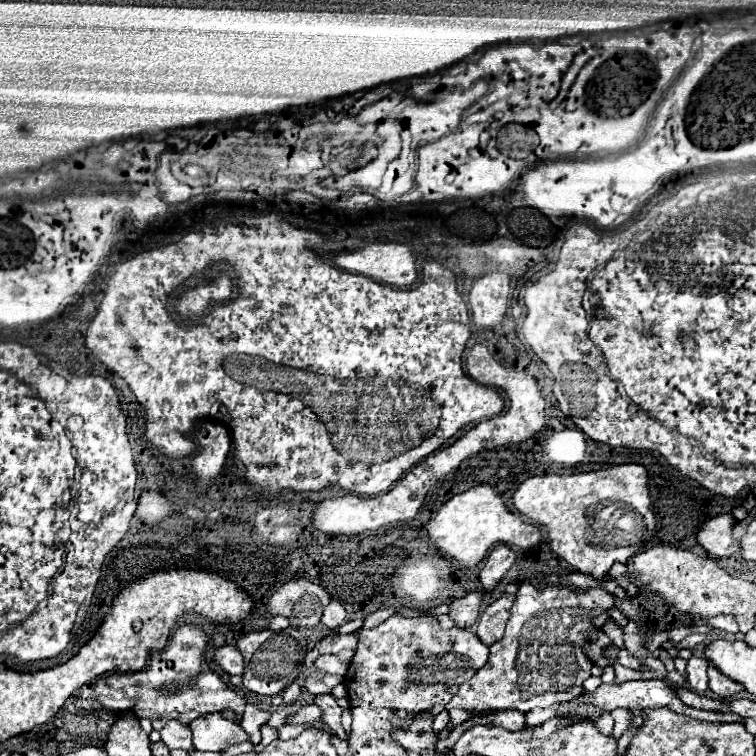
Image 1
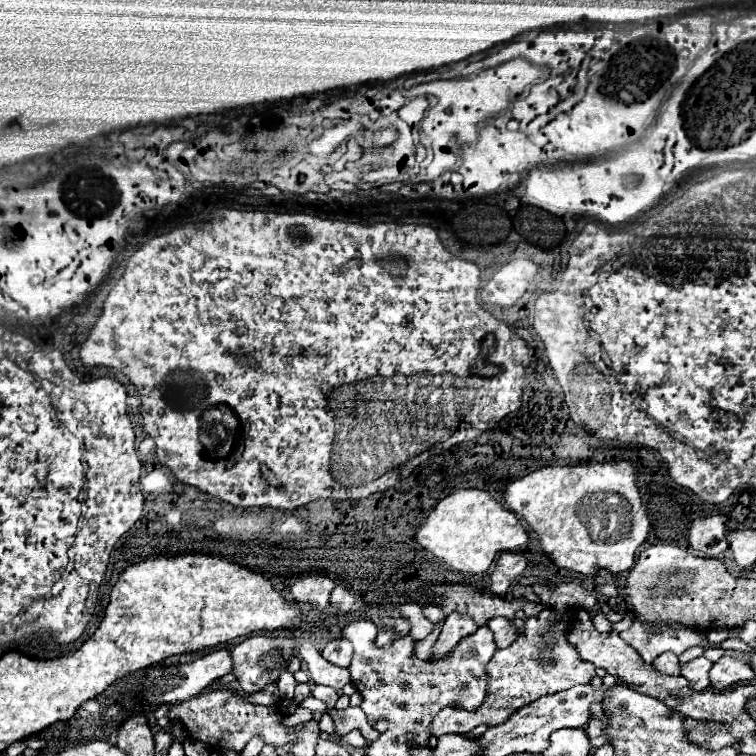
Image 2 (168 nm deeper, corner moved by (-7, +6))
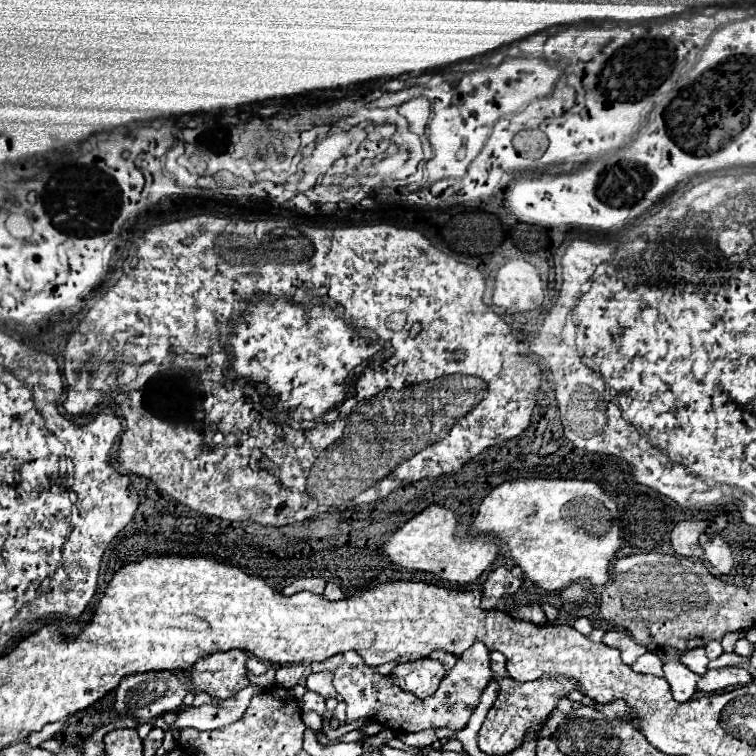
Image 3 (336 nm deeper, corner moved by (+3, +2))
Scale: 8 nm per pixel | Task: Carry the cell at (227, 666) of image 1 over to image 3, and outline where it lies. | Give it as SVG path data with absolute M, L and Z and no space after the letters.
M149 671L139 675L125 677L117 687L117 697L113 709L121 715L135 717L139 723L149 723L153 717L173 713L181 707L183 697L187 695L187 679L175 671Z

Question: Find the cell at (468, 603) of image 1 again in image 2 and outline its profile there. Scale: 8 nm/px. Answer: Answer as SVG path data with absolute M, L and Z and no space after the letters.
M453 611L445 623L443 623L443 629L441 629L441 635L431 651L431 657L445 657L461 637L465 635L471 635L477 631L477 623L473 619L467 619L467 615L459 615L457 611Z

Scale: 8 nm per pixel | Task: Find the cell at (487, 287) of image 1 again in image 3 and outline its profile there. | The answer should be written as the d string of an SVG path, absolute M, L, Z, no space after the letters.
M521 259L505 263L495 279L493 303L503 309L531 311L543 305L545 293L537 269Z

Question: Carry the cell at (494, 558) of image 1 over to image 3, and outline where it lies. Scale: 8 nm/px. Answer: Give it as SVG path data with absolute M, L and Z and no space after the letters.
M497 567L493 573L489 573L485 585L483 585L483 601L481 607L485 611L495 609L499 599L505 599L509 595L515 595L521 587L521 579L517 579L509 569Z

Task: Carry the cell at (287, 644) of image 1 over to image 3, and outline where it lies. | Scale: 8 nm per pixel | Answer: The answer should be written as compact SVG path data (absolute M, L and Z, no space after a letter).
M219 651L199 659L189 671L189 677L193 677L193 687L197 691L205 691L215 699L229 699L249 685L249 679L245 677L245 661L245 651Z

